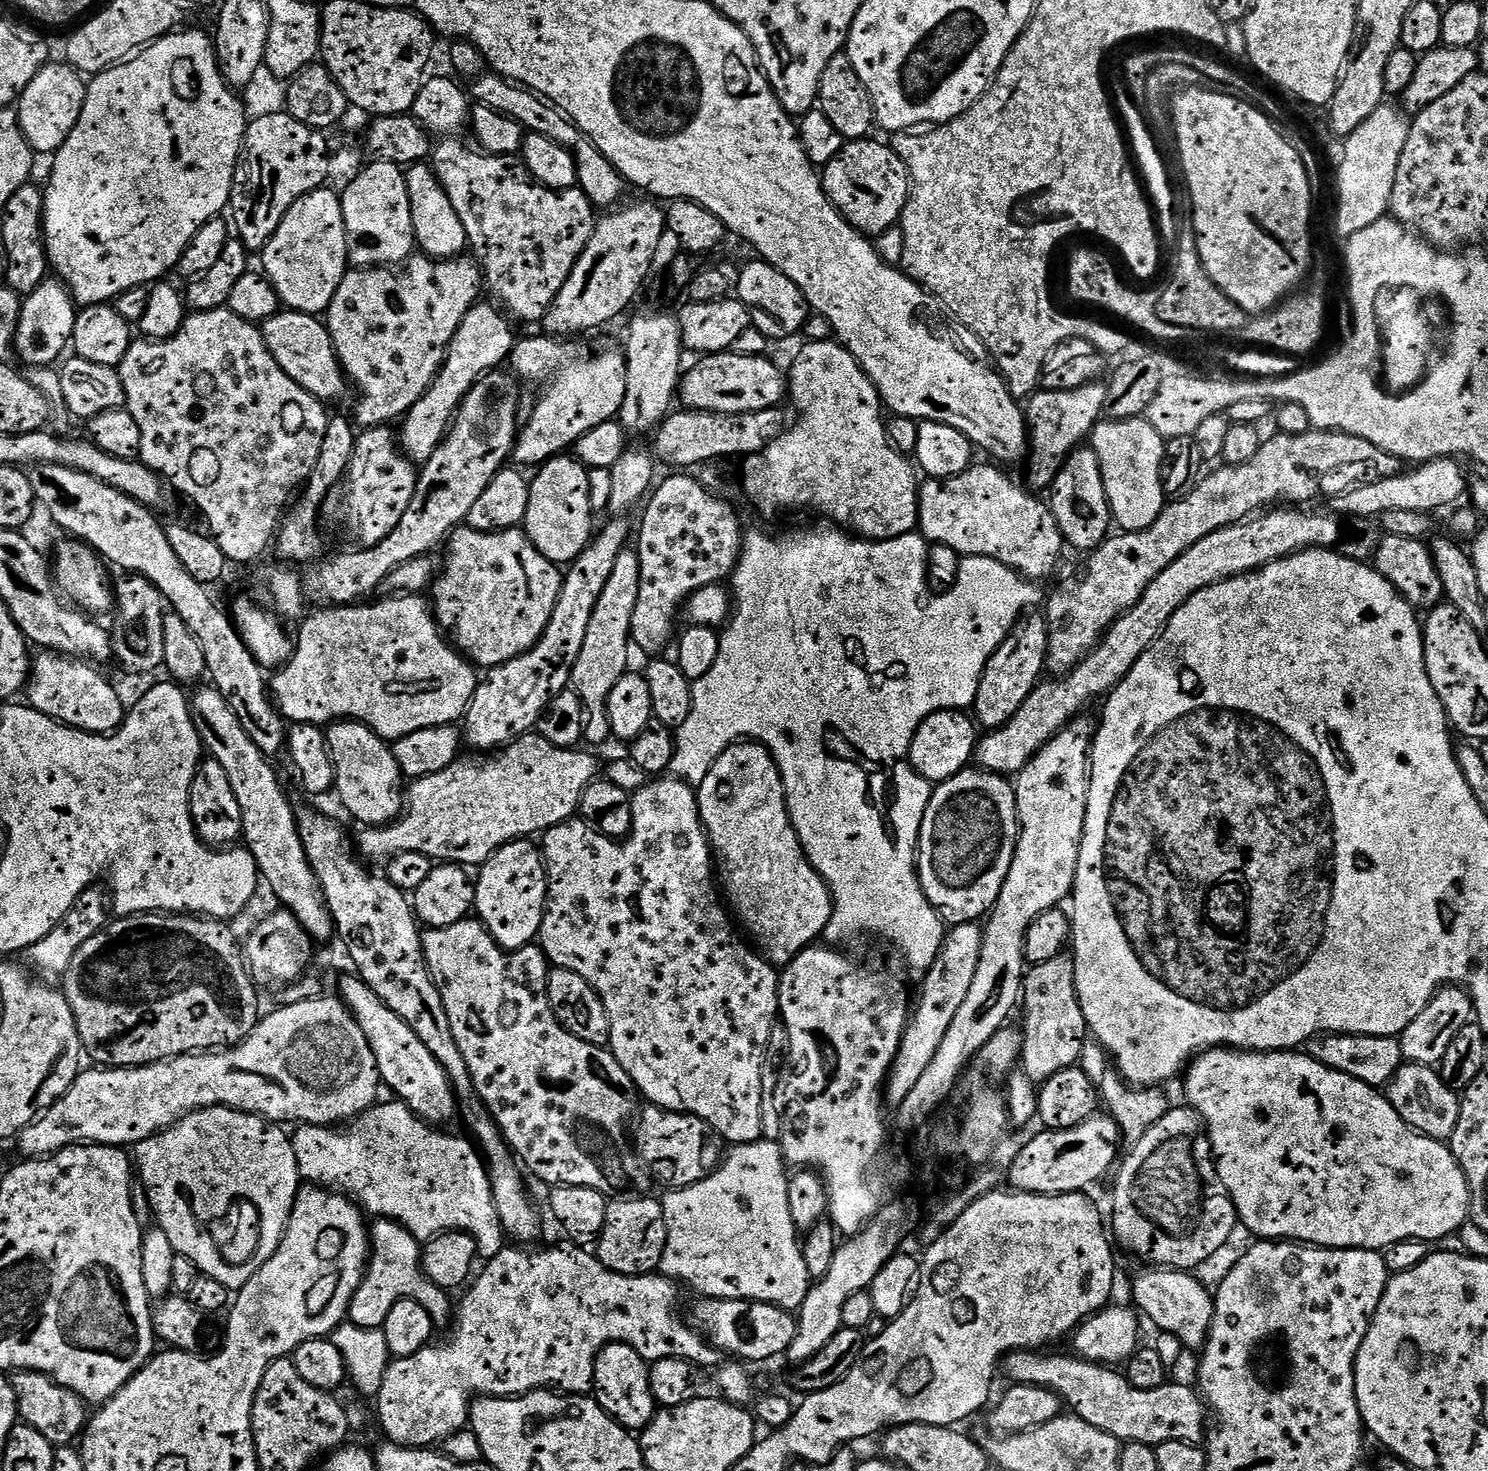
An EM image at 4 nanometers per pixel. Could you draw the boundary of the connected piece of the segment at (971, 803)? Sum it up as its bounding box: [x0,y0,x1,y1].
[920,766,1020,922]

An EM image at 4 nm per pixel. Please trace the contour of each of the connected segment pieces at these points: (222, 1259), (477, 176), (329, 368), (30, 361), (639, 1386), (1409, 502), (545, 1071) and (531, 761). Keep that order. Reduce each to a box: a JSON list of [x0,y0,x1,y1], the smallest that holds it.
[[134,1106,302,1290],[434,143,598,325],[262,310,346,402],[14,278,78,367],[594,1344,658,1434],[1331,457,1468,518],[422,918,654,1198],[358,734,598,866]]

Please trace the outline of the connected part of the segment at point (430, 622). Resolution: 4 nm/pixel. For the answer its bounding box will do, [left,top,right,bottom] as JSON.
[270,594,478,742]

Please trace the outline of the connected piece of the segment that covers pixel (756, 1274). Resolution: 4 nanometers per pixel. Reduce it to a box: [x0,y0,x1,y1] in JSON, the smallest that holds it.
[659,1139,810,1310]

